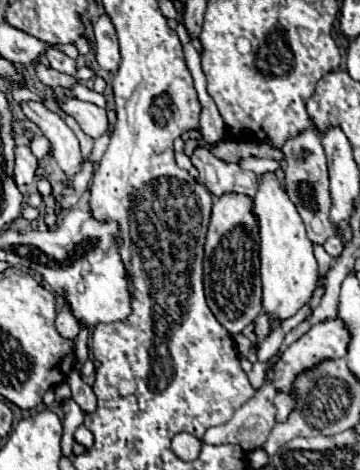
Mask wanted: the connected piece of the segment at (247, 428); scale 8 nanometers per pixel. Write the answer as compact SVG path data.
M270 378L264 380L262 388L256 392L246 406L238 408L234 418L222 426L206 430L202 442L206 444L228 444L236 442L242 446L246 452L260 448L264 440L268 438L272 426L276 424L274 420L274 400L276 388Z

